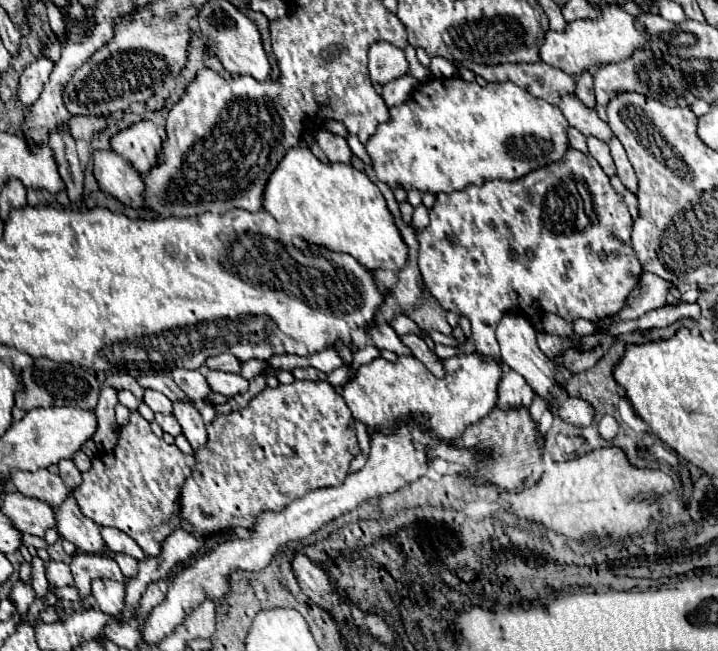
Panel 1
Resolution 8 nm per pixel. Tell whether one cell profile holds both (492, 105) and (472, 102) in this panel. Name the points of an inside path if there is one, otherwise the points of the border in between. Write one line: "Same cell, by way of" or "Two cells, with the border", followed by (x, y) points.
Same cell, by way of (481, 107)

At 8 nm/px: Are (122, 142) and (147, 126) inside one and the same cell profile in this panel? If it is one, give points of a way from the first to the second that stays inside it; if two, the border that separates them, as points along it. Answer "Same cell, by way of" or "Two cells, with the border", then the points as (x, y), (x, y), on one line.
Same cell, by way of (135, 133)

